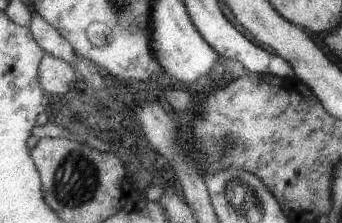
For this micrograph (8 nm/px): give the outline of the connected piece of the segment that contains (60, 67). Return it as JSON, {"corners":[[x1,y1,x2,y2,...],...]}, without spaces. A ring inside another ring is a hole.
{"corners":[[45,55,43,65,39,65,39,81,43,81,43,90,59,97,71,94,76,80,69,65,61,59]]}

